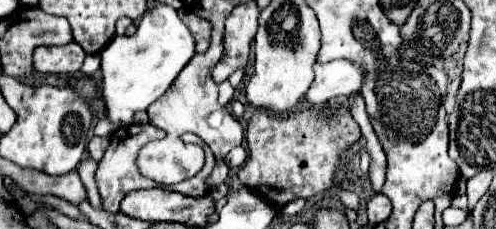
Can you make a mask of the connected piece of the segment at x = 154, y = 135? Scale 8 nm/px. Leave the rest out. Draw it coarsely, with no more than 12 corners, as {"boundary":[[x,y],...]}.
{"boundary":[[131,125],[111,137],[95,181],[107,213],[123,195],[159,187],[135,157],[165,131]]}

